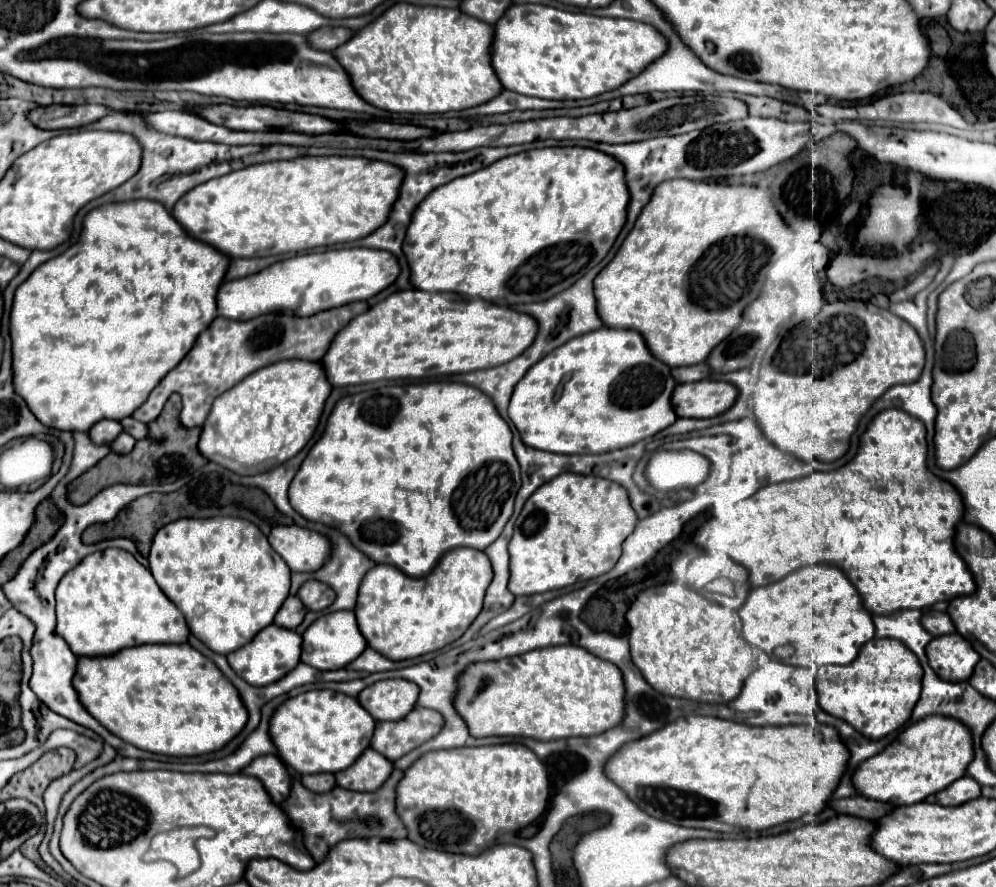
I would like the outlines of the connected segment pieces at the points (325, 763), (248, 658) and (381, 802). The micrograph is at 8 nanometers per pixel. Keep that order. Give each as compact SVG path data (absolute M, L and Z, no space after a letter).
M312 689L286 699L270 717L270 739L278 757L296 775L338 773L350 767L368 747L374 733L374 719L362 705L344 693L330 689Z
M268 625L248 645L244 645L244 647L236 649L234 653L230 653L228 663L232 665L236 675L242 677L246 683L250 683L254 687L270 685L270 683L278 681L280 677L284 677L288 671L292 671L298 665L298 661L300 661L300 643L302 643L302 637L296 631L282 629L278 625Z
M394 769L388 781L372 791L372 793L356 793L342 787L336 787L328 793L312 793L308 791L298 777L292 781L292 795L280 805L282 811L290 817L294 827L302 833L304 847L312 855L316 863L320 863L328 849L344 839L356 839L356 837L384 837L384 839L404 839L406 827L398 819L394 811L394 799L396 799L396 783L402 779L402 771Z

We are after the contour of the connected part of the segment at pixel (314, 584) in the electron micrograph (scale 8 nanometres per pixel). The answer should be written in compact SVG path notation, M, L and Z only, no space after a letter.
M310 579L306 581L300 589L298 589L298 597L300 601L304 603L306 609L310 611L322 611L326 609L328 605L332 605L334 601L334 593L328 585L316 581L316 579Z

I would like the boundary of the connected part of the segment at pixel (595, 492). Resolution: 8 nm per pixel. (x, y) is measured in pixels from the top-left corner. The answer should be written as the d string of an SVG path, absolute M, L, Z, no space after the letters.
M562 473L552 481L538 487L526 501L522 513L516 519L514 535L510 539L510 583L508 589L514 595L536 595L552 589L562 589L578 581L588 581L608 573L622 553L624 539L634 531L636 513L628 501L624 487L614 485L608 479L586 477L578 473Z

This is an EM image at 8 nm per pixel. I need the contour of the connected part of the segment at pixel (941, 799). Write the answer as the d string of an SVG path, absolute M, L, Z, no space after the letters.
M964 775L964 777L956 779L956 783L948 785L944 791L936 793L936 803L940 803L940 805L962 805L962 803L972 801L976 797L980 797L980 785L972 777Z

